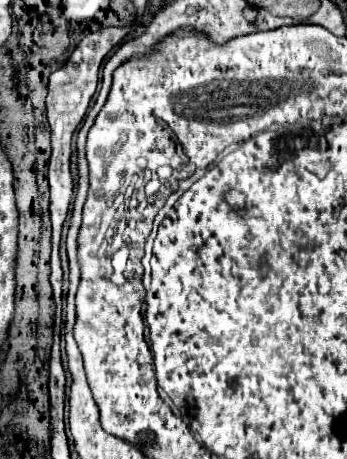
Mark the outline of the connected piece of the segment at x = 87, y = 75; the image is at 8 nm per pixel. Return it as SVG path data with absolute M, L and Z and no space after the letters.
M109 27L103 31L97 31L93 35L87 35L77 49L73 51L73 55L69 57L69 61L57 69L55 73L51 73L49 77L49 95L47 95L47 121L51 132L52 153L49 159L49 187L51 187L51 223L53 223L53 253L51 253L51 263L61 263L59 257L59 241L61 241L61 231L63 231L63 223L67 219L69 213L69 205L73 199L73 175L71 175L71 139L73 133L77 129L77 125L83 121L89 101L95 95L95 89L99 83L99 70L101 63L105 59L105 55L115 47L117 37L125 37L129 35L129 27L125 29L117 29L117 27Z

